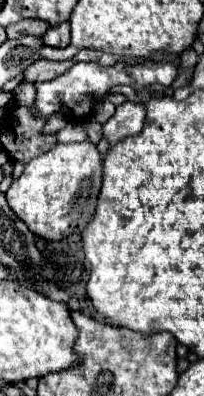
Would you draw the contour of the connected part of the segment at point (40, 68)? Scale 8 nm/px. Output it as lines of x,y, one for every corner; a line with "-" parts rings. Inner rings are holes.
39,59
39,63
33,63
25,71
25,81
29,81
29,83
51,81
57,75
63,75
71,65
75,65
75,59
69,59
69,61
47,61
47,59

